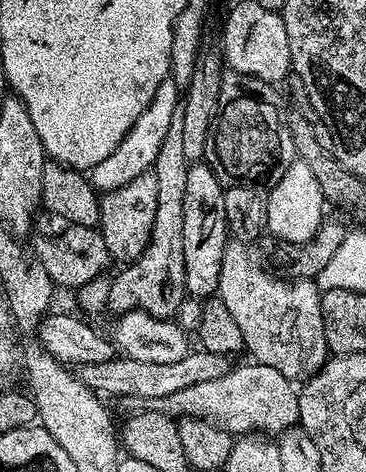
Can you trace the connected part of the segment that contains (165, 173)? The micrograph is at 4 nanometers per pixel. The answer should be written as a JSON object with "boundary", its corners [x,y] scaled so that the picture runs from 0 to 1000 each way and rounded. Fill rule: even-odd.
{"boundary":[[[489,248],[473,254],[454,282],[454,299],[443,299],[443,316],[432,316],[421,369],[432,375],[432,451],[421,451],[421,485],[410,494],[410,511],[399,528],[374,549],[336,568],[339,576],[292,610],[290,633],[317,663],[344,659],[396,659],[434,676],[478,669],[481,648],[508,633],[503,597],[508,595],[508,561],[497,536],[497,417],[508,409],[508,367],[519,347],[508,324],[497,324],[497,256]]]}

